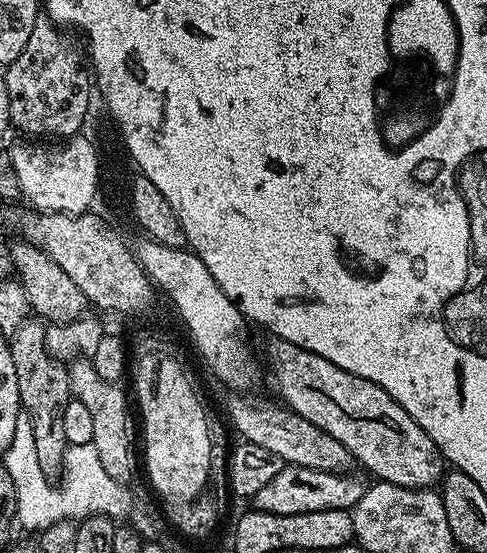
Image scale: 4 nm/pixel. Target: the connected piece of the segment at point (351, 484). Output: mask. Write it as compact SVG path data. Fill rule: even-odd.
M282 465L279 476L275 476L264 488L259 488L251 500L254 510L271 512L275 516L295 516L303 512L327 512L328 510L352 511L367 489L361 478L349 478L345 474L319 472L315 468Z

